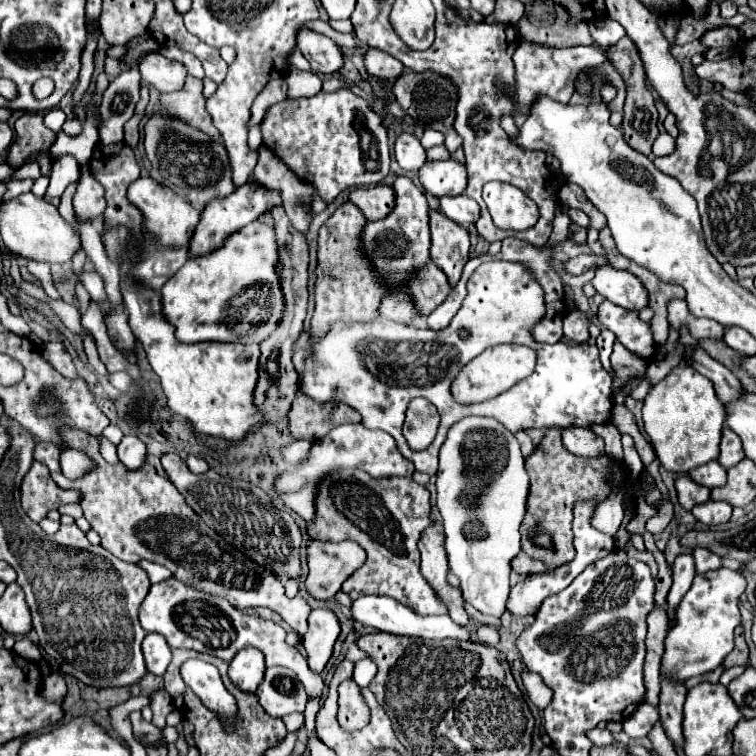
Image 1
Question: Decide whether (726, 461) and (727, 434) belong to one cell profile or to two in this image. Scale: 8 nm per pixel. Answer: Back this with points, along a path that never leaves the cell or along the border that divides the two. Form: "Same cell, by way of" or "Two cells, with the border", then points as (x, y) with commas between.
Same cell, by way of (726, 449)

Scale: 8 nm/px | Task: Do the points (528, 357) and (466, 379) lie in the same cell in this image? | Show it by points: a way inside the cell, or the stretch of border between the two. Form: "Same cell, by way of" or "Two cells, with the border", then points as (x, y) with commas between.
Same cell, by way of (516, 368), (464, 374)

